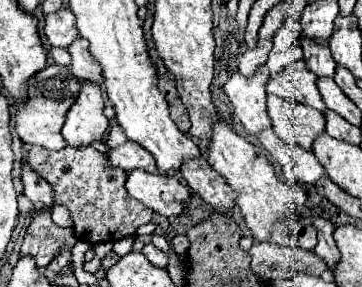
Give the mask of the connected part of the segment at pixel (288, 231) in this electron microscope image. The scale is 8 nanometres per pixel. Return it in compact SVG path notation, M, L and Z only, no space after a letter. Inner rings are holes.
M224 121L214 125L208 163L214 171L226 177L228 185L236 193L236 205L240 207L244 221L258 241L268 241L274 245L300 247L312 251L318 243L316 229L312 225L310 209L306 207L306 191L296 183L284 183L274 175L274 169L260 147L248 143L244 137L234 133Z

